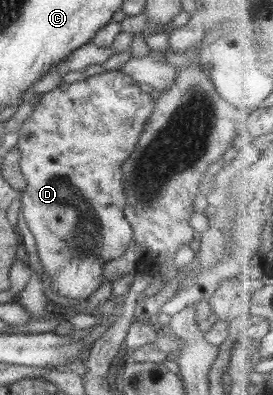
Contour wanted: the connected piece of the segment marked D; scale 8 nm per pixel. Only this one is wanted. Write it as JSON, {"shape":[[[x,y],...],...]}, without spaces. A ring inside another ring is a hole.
{"shape":[[[119,69],[112,71],[103,71],[96,75],[87,76],[83,80],[75,81],[74,83],[61,83],[59,86],[51,91],[47,91],[41,95],[41,99],[35,105],[33,112],[29,117],[21,123],[18,129],[19,138],[17,139],[16,147],[20,153],[19,167],[23,177],[26,181],[26,186],[22,189],[19,200],[20,210],[23,214],[25,224],[34,237],[36,245],[36,253],[43,269],[47,271],[47,274],[51,278],[51,291],[55,291],[60,297],[60,301],[63,303],[71,303],[76,301],[83,302],[87,296],[91,295],[102,280],[102,266],[116,257],[119,257],[125,249],[131,248],[132,245],[132,229],[129,223],[123,216],[123,207],[125,207],[125,200],[123,200],[124,194],[122,193],[123,187],[121,187],[122,173],[120,165],[124,162],[124,159],[129,157],[135,149],[135,145],[143,131],[143,127],[147,122],[147,119],[153,112],[153,97],[147,93],[141,91],[139,85],[130,79],[127,75],[124,75]]]}

